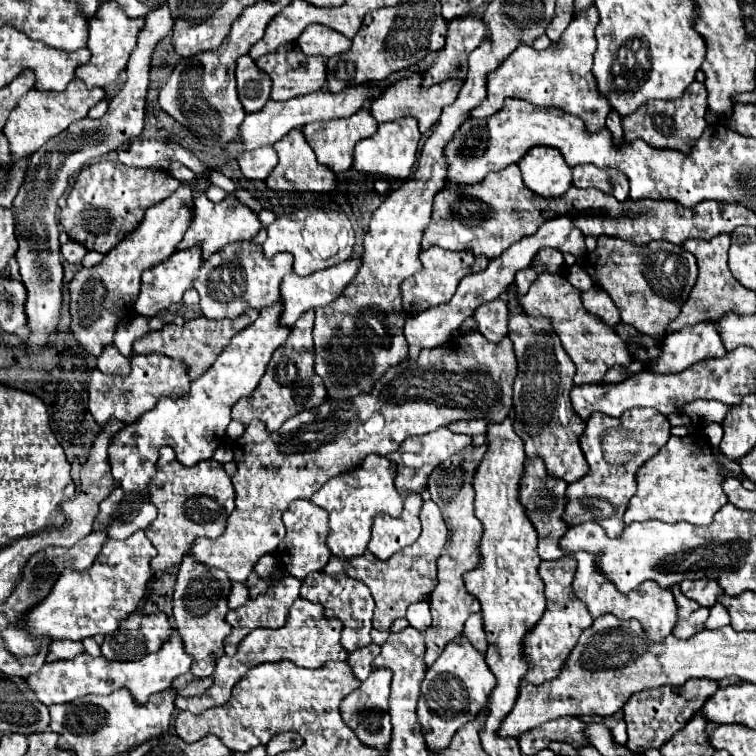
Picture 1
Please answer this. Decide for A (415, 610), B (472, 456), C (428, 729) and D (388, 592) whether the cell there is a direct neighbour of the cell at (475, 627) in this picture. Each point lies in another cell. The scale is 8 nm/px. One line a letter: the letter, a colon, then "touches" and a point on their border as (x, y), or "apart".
A: apart
B: touches (466, 619)
C: touches (472, 644)
D: apart

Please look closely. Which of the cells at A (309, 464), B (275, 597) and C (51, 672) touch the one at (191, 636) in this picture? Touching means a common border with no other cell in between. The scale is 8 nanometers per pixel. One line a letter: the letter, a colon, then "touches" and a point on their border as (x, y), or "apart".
A: touches (210, 566)
B: touches (228, 633)
C: touches (184, 648)

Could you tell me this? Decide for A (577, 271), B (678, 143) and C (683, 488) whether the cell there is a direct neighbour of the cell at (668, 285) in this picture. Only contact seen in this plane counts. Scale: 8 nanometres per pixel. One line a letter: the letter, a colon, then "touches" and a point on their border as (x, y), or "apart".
A: touches (586, 272)
B: apart
C: apart

